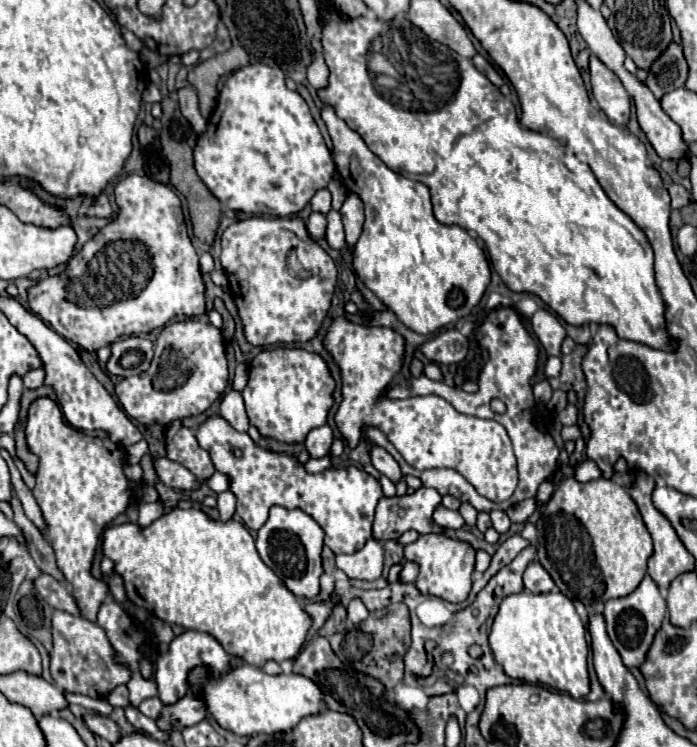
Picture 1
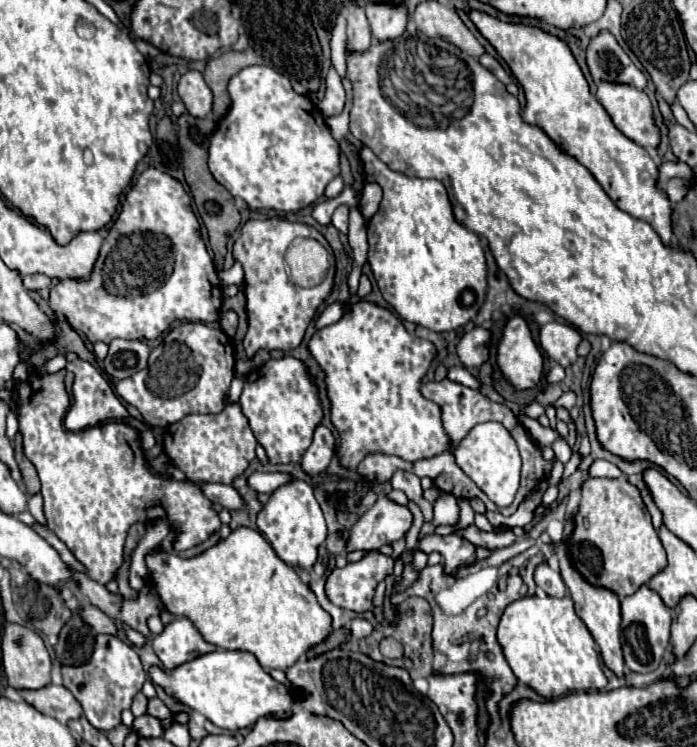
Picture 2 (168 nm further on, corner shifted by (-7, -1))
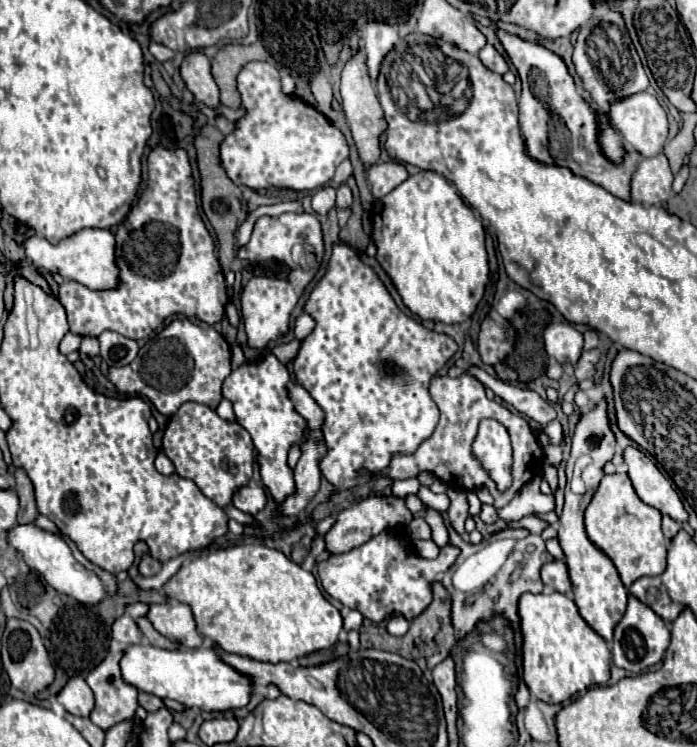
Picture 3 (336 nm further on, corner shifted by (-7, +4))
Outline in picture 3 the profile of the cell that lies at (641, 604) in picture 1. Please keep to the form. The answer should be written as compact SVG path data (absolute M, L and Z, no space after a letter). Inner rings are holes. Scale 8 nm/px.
M629 594L627 600L627 610L619 624L615 626L615 636L613 636L613 662L619 668L625 668L629 672L639 674L641 670L647 670L649 666L661 662L667 646L669 646L671 634L667 622L657 616L647 604L643 604L639 598Z

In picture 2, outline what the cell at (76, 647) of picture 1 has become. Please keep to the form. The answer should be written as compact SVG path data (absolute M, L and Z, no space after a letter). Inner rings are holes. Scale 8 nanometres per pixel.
M97 635L95 639L95 657L79 669L61 669L63 685L75 695L81 703L87 721L99 731L111 731L121 723L121 711L131 707L135 693L141 691L147 673L135 653L135 649L123 643L117 637Z

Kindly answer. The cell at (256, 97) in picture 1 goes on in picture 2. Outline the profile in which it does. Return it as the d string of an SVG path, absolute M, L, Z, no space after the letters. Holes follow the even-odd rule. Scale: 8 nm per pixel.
M265 65L241 69L229 81L231 107L219 121L209 145L209 169L213 177L233 195L241 197L251 209L299 211L315 203L327 183L339 175L339 143L333 139L321 111L305 97L297 95L287 77Z

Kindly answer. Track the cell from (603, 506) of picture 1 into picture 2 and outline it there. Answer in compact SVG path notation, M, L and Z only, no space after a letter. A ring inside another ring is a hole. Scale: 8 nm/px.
M587 479L583 483L571 541L573 561L579 573L593 585L615 591L619 597L635 593L667 567L665 549L651 525L651 515L639 489L627 479Z

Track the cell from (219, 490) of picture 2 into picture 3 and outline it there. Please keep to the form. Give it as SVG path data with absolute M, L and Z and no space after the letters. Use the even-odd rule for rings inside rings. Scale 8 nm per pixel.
M253 484L253 486L243 486L243 488L237 488L235 490L235 496L231 498L231 504L235 508L239 508L241 512L247 512L247 514L257 514L263 506L265 506L267 498L265 498L265 492L261 486Z

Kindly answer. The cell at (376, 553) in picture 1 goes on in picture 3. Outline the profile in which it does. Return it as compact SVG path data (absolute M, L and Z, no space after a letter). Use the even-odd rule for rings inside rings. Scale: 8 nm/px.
M350 610L343 616L343 628L346 632L353 629L359 630L364 621L364 617L357 610Z

